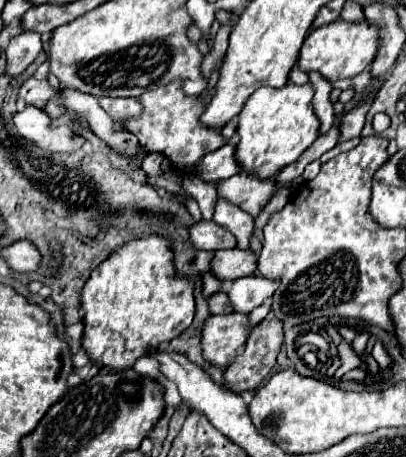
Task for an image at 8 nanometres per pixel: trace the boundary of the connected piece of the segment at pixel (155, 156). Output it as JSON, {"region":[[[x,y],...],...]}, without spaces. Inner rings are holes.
{"region":[[[150,152],[144,158],[141,168],[151,176],[162,176],[161,163],[163,155],[157,152]]]}

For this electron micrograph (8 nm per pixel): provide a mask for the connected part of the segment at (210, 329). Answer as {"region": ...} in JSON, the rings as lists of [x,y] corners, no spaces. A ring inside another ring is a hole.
{"region":[[[248,314],[210,316],[202,332],[204,358],[216,366],[234,362],[238,350],[246,344],[250,328]]]}

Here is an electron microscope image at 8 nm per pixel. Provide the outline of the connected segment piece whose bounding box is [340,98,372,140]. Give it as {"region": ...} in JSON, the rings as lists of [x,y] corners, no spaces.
{"region":[[[372,98],[366,102],[362,102],[360,106],[356,106],[352,112],[348,112],[344,116],[344,122],[340,126],[340,140],[350,140],[350,138],[356,138],[360,136],[362,128],[364,128],[364,118],[366,118],[366,112],[370,110],[370,104],[372,104]]]}

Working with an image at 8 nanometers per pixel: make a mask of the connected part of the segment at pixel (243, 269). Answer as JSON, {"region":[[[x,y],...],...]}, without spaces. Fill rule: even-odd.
{"region":[[[240,248],[218,250],[212,260],[212,272],[224,282],[250,276],[256,272],[256,268],[258,268],[258,256],[252,250],[240,250]]]}

